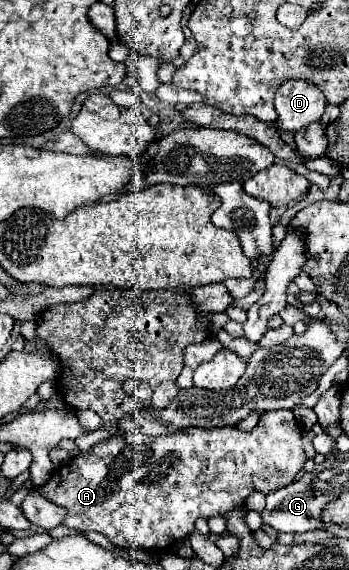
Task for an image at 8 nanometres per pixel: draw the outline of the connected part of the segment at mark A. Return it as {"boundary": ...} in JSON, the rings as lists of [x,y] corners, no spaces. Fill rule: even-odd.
{"boundary":[[[281,409],[261,415],[251,433],[243,433],[237,427],[189,427],[157,439],[141,433],[117,435],[93,445],[87,453],[79,453],[61,469],[53,469],[49,481],[37,487],[37,491],[45,495],[45,499],[69,511],[65,521],[67,527],[103,533],[115,547],[165,553],[195,531],[197,517],[209,519],[213,515],[231,513],[233,509],[243,507],[245,499],[253,491],[269,495],[271,491],[293,483],[305,461],[307,457],[301,445],[301,427],[291,411]]]}

